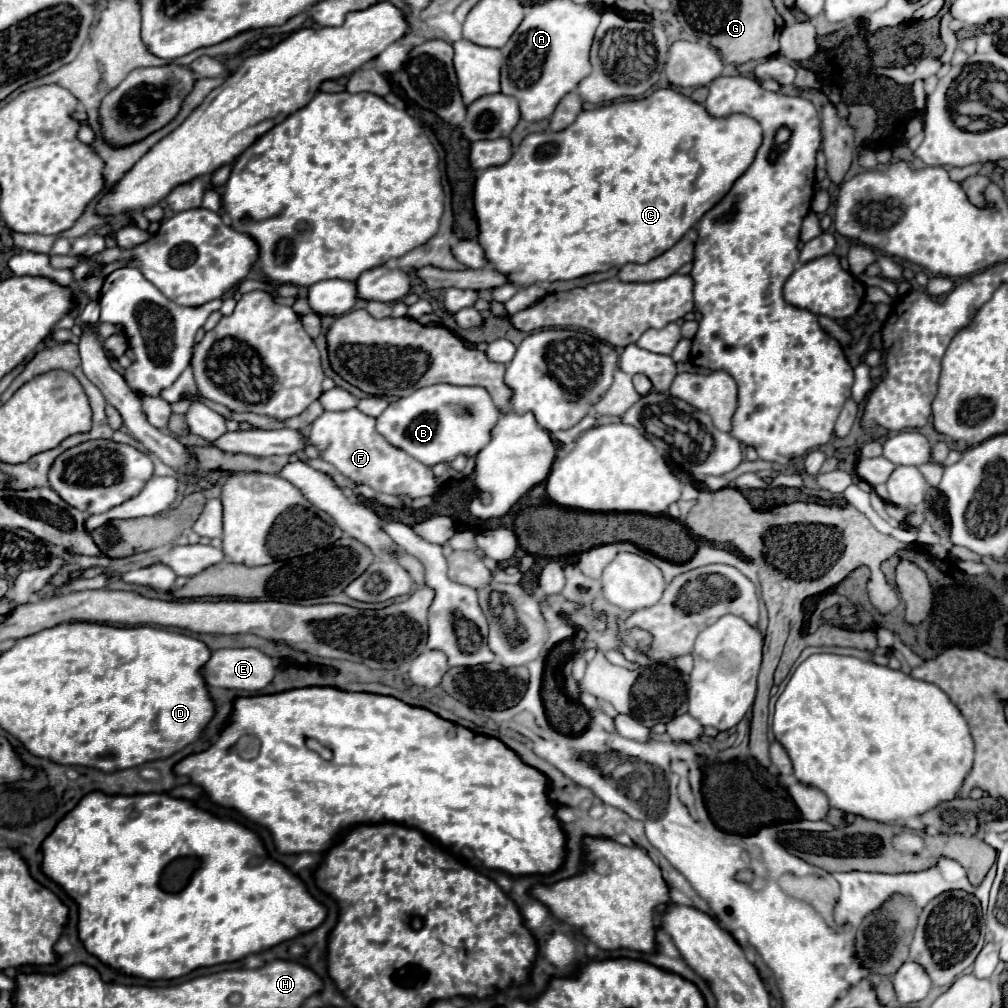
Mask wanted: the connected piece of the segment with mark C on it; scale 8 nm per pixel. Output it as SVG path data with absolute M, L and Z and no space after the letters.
M660 88L642 100L626 100L594 110L582 110L576 122L562 132L544 130L538 134L528 134L506 164L486 168L478 176L474 184L474 212L478 220L478 242L484 248L484 258L500 274L504 274L508 282L520 288L526 288L534 282L572 280L592 272L606 272L614 266L624 266L628 262L644 264L644 260L652 260L652 256L660 256L660 252L672 248L672 244L676 244L676 240L680 240L684 232L696 226L696 222L730 190L734 180L746 172L746 168L752 164L756 156L760 142L762 142L762 128L756 120L744 114L732 114L728 118L712 118L702 104L696 104L694 100L672 88Z

